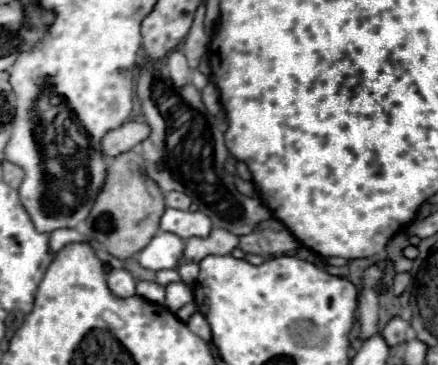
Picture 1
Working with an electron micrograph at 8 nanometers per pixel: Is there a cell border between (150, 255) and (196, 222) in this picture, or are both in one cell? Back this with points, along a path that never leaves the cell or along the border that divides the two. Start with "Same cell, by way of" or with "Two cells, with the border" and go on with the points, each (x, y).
Two cells, with the border (159, 232), (174, 233), (174, 235), (178, 235), (178, 237), (181, 237), (182, 239), (186, 240)

